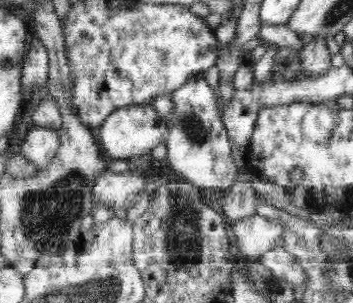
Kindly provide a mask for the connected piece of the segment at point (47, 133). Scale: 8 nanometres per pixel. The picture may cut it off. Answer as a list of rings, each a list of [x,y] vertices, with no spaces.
[[[35,125],[25,136],[19,155],[29,160],[34,167],[47,167],[56,156],[60,143],[57,130]]]

